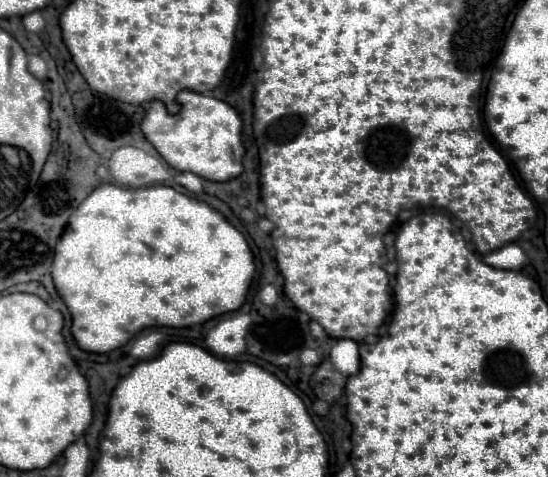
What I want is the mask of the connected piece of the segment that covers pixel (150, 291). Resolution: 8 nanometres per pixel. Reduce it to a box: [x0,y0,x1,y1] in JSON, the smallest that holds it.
[51,183,255,353]

